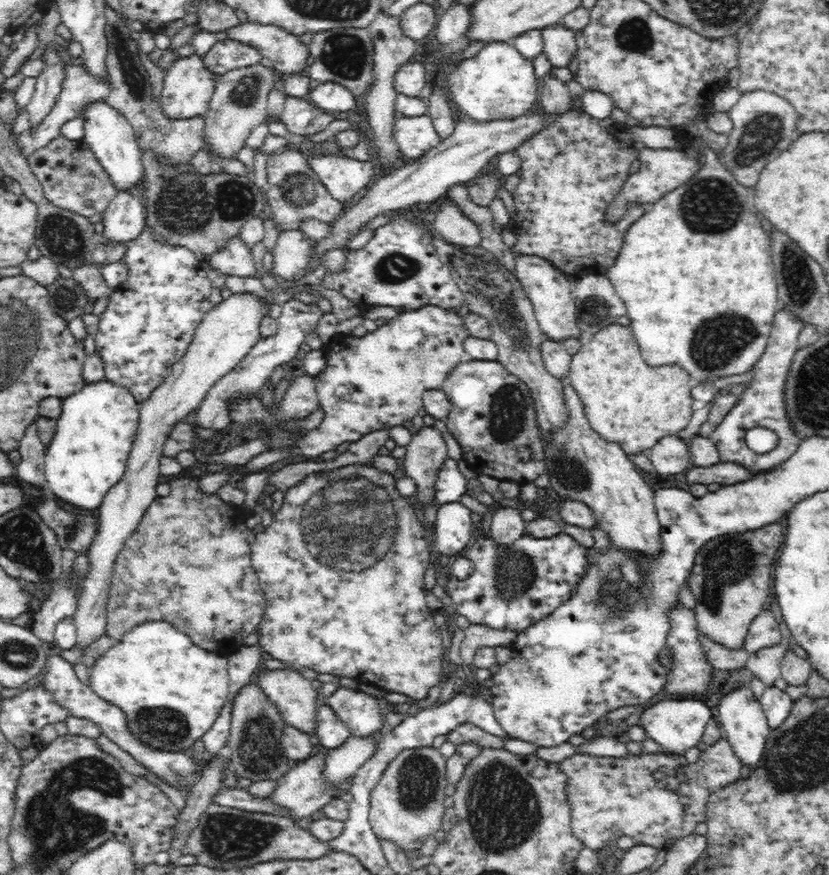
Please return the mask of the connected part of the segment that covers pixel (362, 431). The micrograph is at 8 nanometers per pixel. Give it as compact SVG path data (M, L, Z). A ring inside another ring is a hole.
M426 305L403 313L388 320L364 338L344 338L336 333L330 346L326 348L323 372L316 378L316 393L319 407L324 411L320 427L306 434L305 443L299 447L303 459L318 457L334 451L344 442L360 441L366 434L375 431L390 431L406 420L418 421L423 413L422 396L430 390L440 390L449 379L450 372L467 359L464 340L470 337L468 328L458 312L434 305Z

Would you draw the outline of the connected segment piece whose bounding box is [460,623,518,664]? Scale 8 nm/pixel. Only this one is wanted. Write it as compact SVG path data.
M472 624L464 630L460 656L464 664L472 664L474 655L483 647L512 647L518 633L512 629L494 629L486 625Z

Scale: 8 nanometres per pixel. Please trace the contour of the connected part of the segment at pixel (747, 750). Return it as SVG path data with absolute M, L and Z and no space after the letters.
M750 688L734 690L734 692L726 694L720 700L717 721L720 722L721 728L726 730L728 741L737 757L741 760L741 763L749 766L751 770L754 769L755 765L759 762L759 758L762 756L763 749L766 748L767 737L771 733L761 701L754 698Z

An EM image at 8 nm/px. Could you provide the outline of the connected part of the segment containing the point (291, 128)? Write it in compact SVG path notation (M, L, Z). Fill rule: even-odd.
M285 95L281 122L290 134L306 136L316 134L316 132L324 130L333 120L340 120L346 116L348 116L346 112L329 113L323 111L307 102L307 98L301 99Z

